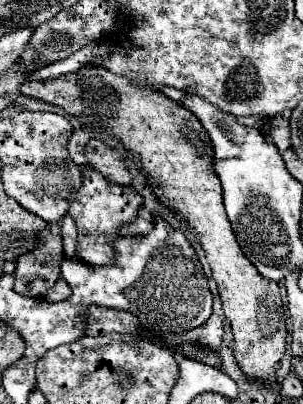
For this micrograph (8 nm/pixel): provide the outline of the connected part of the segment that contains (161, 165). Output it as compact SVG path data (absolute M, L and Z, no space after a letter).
M87 65L75 73L55 79L25 81L19 91L27 97L63 107L65 113L81 117L81 123L87 123L87 127L93 123L113 133L91 137L109 137L105 139L107 143L121 143L125 157L147 173L149 185L161 201L145 203L147 209L173 223L173 227L177 227L177 221L185 223L191 235L201 241L219 287L223 313L231 323L235 339L233 355L241 371L253 383L257 379L265 385L275 383L275 379L269 377L275 375L275 365L281 361L287 347L279 285L261 277L255 265L245 259L241 247L237 245L231 223L223 211L221 181L213 171L213 147L199 119L163 93L131 83L131 79L113 75L105 67L97 65Z

